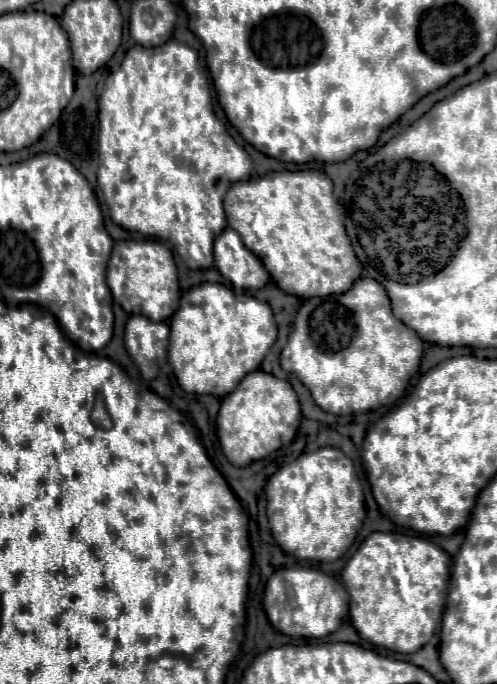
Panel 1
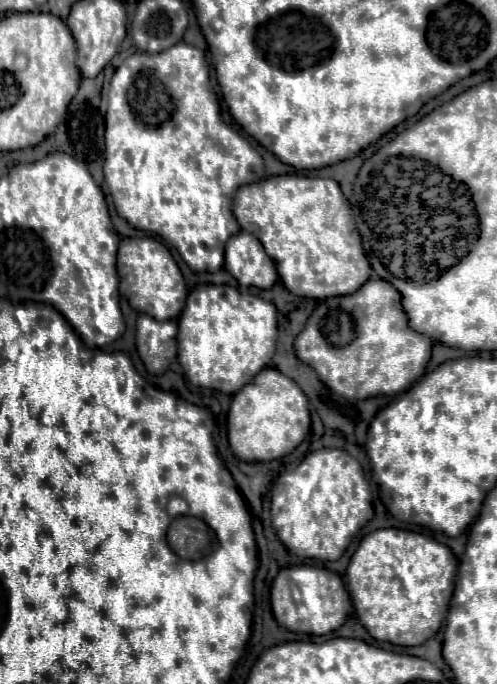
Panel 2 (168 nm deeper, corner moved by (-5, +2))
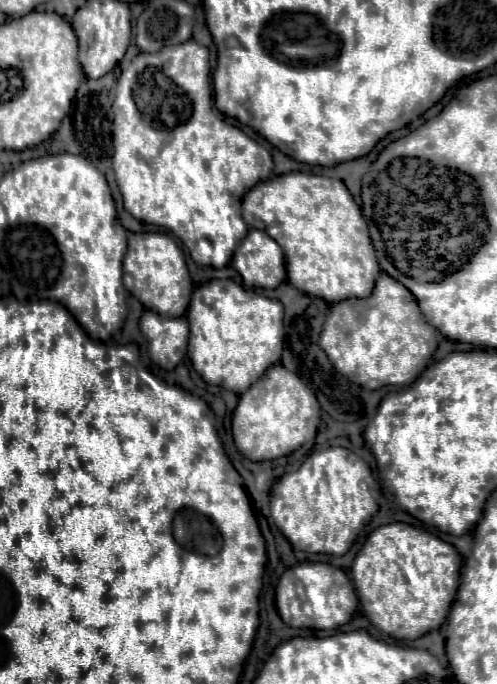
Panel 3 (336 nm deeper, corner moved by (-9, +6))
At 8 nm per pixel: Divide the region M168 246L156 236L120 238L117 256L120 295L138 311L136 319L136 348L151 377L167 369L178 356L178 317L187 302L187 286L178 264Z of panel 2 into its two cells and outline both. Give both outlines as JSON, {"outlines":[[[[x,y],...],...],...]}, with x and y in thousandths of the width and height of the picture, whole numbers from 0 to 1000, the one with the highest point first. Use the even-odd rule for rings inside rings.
{"outlines":[[[[314,345],[288,348],[241,348],[235,374],[235,398],[239,402],[241,431],[258,439],[260,446],[278,458],[292,458],[318,469],[358,469],[364,455],[376,442],[376,418],[358,386],[344,373],[344,360],[338,360]]],[[[282,458],[274,466],[274,509],[304,551],[336,539],[358,520],[354,469],[318,469]]]]}

